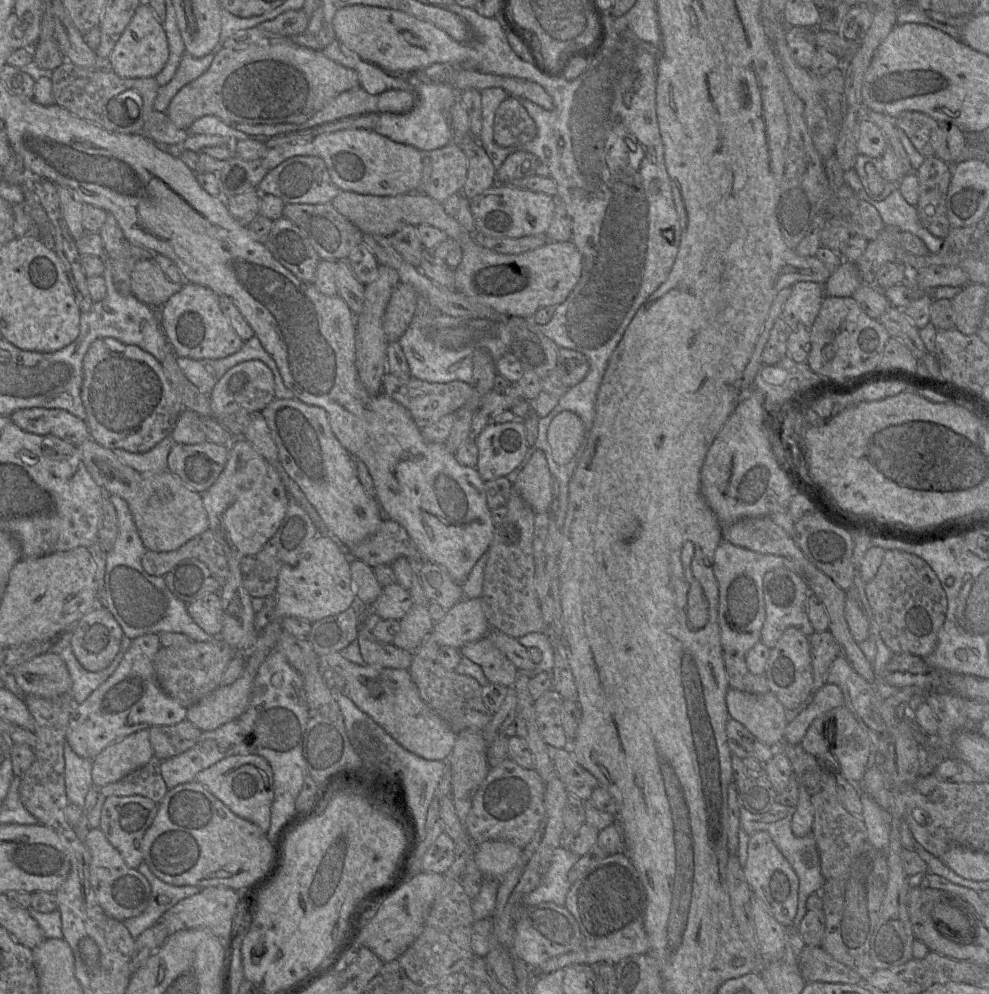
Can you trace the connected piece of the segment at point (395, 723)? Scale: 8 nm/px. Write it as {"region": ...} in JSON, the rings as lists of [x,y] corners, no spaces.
{"region":[[[339,652],[327,654],[325,660],[337,674],[344,678],[346,686],[342,693],[346,694],[359,709],[368,714],[402,747],[427,760],[447,760],[454,747],[457,734],[422,700],[409,670],[374,667],[368,664],[357,665],[343,658]]]}

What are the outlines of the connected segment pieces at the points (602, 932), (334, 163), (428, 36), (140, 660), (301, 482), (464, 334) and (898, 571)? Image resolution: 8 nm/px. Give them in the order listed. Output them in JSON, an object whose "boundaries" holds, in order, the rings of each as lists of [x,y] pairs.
{"boundaries":[[[[619,851],[606,856],[596,865],[591,866],[585,874],[572,884],[566,896],[565,908],[579,925],[583,937],[582,944],[574,951],[545,961],[536,969],[537,974],[548,974],[574,964],[596,966],[599,963],[605,962],[616,965],[629,956],[645,954],[649,948],[648,936],[644,929],[645,903],[646,897],[643,885],[627,853]]],[[[346,129],[324,133],[306,143],[284,144],[268,149],[262,159],[267,169],[272,170],[293,156],[320,157],[340,191],[376,196],[419,192],[424,160],[424,154],[419,149],[395,142],[373,129]]],[[[350,5],[339,9],[332,21],[335,37],[363,60],[390,73],[411,74],[435,63],[461,65],[468,59],[468,46],[452,39],[444,30],[431,22],[418,19],[403,11]]],[[[155,634],[131,640],[115,672],[84,702],[75,706],[66,731],[66,742],[78,756],[93,760],[107,746],[132,733],[175,725],[186,719],[188,708],[167,696],[159,686],[153,661],[160,648],[159,636]]],[[[274,398],[262,410],[262,414],[266,419],[266,422],[268,424],[270,431],[271,431],[272,437],[273,437],[275,444],[278,448],[279,461],[281,462],[283,469],[289,475],[289,477],[298,484],[298,486],[300,487],[300,489],[303,491],[306,498],[308,499],[308,501],[316,509],[316,511],[318,512],[322,521],[326,525],[329,534],[331,534],[347,552],[349,551],[350,548],[353,548],[359,542],[361,542],[364,539],[366,539],[367,537],[373,535],[379,529],[383,518],[384,517],[387,518],[387,517],[383,515],[382,510],[380,509],[380,506],[379,506],[377,500],[373,497],[370,497],[366,493],[364,487],[362,486],[361,482],[359,481],[356,471],[355,471],[355,468],[352,463],[351,455],[342,446],[342,444],[339,442],[339,440],[333,434],[330,424],[329,424],[329,420],[328,420],[326,411],[321,407],[306,404],[296,398],[292,398],[292,399],[276,399],[276,398]]],[[[441,313],[424,327],[413,326],[411,321],[397,342],[402,347],[412,376],[433,383],[462,381],[472,385],[474,352],[486,350],[497,362],[510,351],[511,341],[512,335],[503,323]]],[[[886,550],[875,577],[866,584],[865,592],[876,616],[880,635],[893,653],[927,657],[934,651],[938,632],[946,619],[947,597],[937,575],[923,559],[900,550]]]]}

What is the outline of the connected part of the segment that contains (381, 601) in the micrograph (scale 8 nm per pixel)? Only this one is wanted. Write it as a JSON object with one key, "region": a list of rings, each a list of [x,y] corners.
{"region":[[[397,582],[383,586],[381,594],[373,605],[373,610],[382,620],[401,620],[413,606],[413,597],[408,589]]]}

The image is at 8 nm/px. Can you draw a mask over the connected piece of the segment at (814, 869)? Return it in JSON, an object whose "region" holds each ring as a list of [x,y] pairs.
{"region":[[[775,801],[772,807],[764,813],[751,813],[743,806],[740,809],[740,828],[749,834],[749,836],[759,831],[767,832],[776,847],[796,872],[799,879],[798,906],[792,925],[798,929],[801,920],[807,912],[807,898],[814,893],[820,893],[826,881],[821,874],[819,854],[812,831],[804,837],[796,837],[791,831],[791,819],[795,811],[795,806],[785,806],[778,801]]]}

